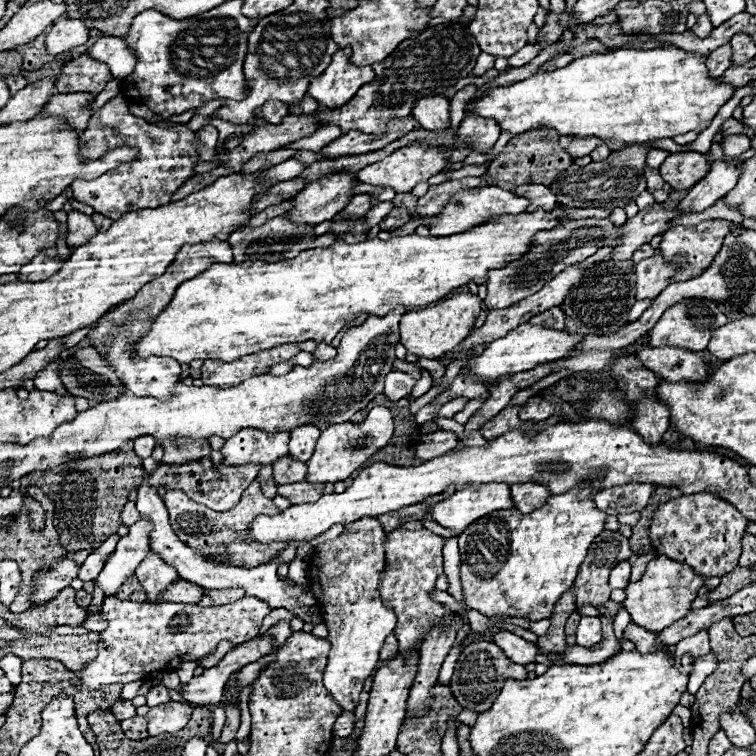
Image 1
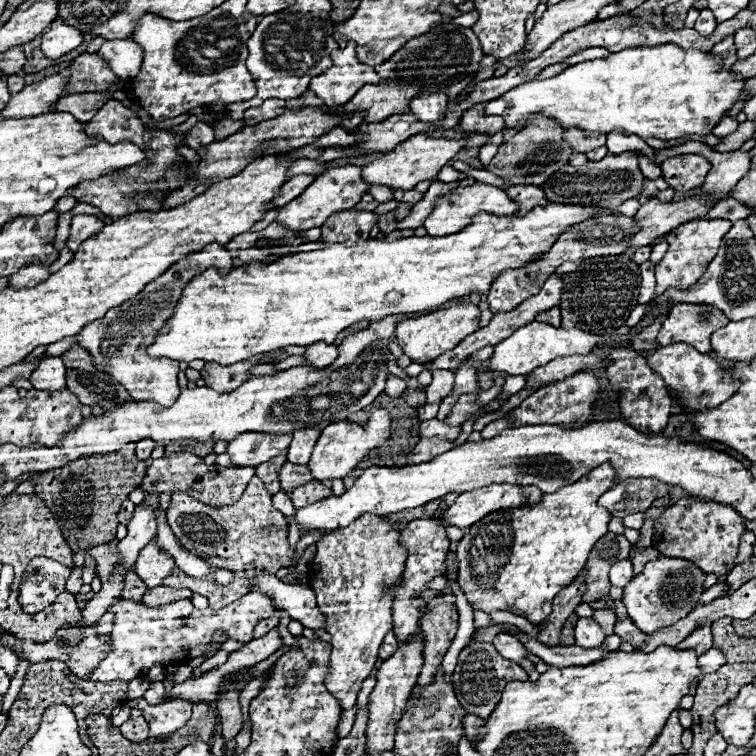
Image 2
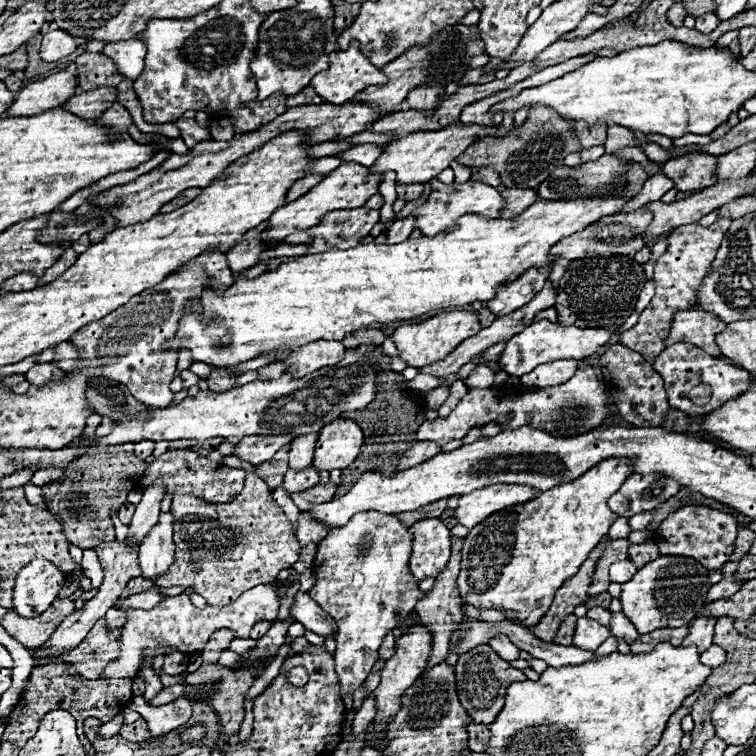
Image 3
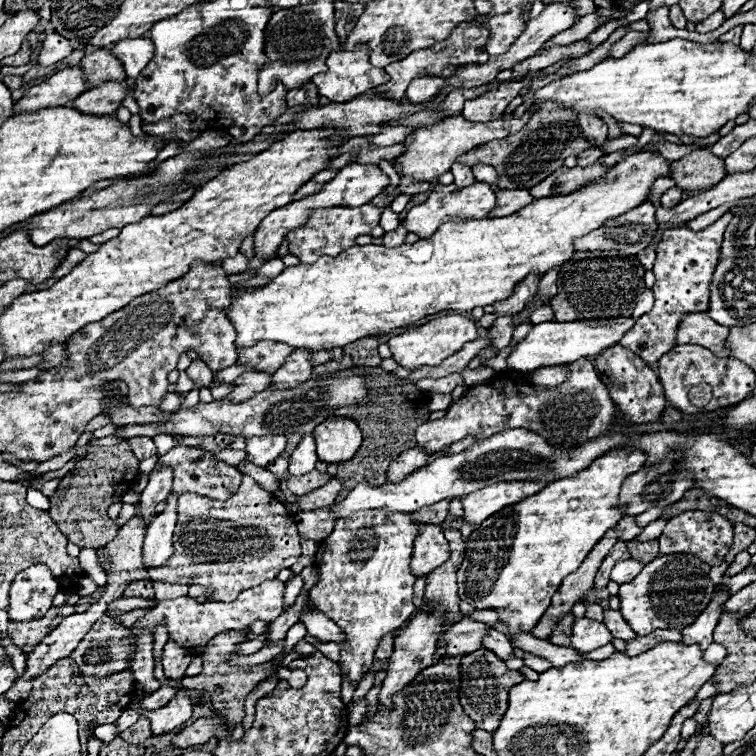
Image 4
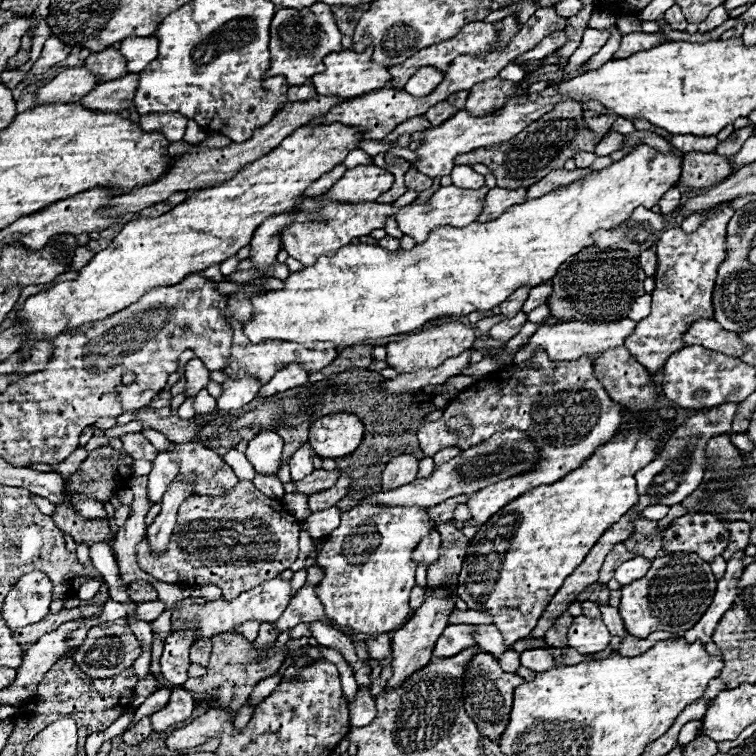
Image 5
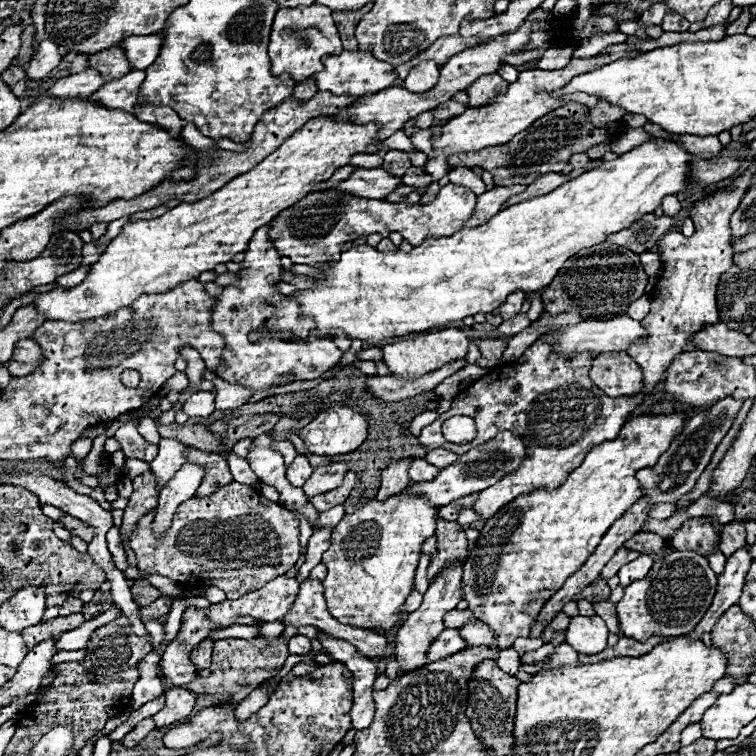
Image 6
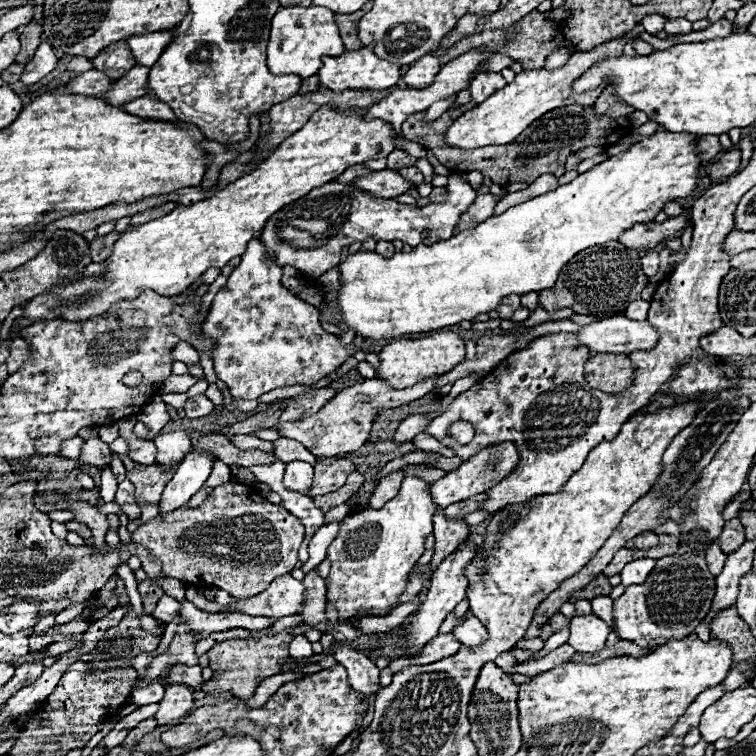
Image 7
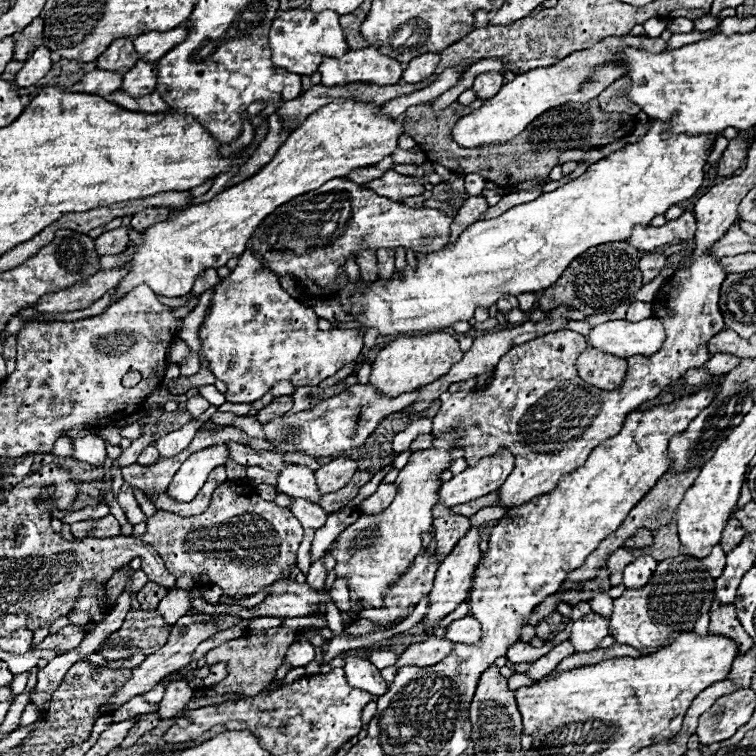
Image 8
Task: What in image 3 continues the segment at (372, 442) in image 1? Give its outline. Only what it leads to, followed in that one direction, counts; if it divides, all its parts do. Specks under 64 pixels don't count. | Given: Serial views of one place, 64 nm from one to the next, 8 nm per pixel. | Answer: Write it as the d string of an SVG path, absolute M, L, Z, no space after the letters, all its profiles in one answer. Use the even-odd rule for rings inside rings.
M338 418L318 432L318 442L314 450L314 468L342 470L358 458L362 444L364 434L360 426L352 420Z

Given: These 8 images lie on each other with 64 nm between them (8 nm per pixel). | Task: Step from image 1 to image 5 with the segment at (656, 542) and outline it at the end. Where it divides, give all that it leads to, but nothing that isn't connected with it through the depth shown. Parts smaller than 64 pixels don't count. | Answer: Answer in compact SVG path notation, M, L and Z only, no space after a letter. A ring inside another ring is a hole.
M686 514L676 518L664 532L662 548L666 552L694 552L712 562L728 544L728 528L714 514Z

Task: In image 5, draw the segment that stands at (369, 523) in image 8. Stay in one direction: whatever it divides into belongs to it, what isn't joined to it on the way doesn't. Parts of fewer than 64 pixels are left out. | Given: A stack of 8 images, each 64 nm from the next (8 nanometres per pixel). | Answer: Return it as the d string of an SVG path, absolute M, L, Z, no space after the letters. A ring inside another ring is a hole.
M362 504L350 512L342 512L340 526L326 538L316 564L324 568L324 580L318 584L318 596L324 604L324 612L340 626L364 636L384 634L400 628L412 614L408 606L410 590L414 588L412 552L422 536L434 530L434 522L428 518L424 508L386 508L376 504Z

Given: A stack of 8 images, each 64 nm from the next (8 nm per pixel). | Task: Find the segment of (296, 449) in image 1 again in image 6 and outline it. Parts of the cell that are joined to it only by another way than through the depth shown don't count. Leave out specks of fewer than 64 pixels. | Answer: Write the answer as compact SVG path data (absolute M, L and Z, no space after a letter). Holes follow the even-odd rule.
M296 456L294 462L288 466L286 478L290 480L290 484L294 484L294 486L300 488L304 484L306 476L310 476L310 472L312 472L312 466L308 464L308 458L306 456Z

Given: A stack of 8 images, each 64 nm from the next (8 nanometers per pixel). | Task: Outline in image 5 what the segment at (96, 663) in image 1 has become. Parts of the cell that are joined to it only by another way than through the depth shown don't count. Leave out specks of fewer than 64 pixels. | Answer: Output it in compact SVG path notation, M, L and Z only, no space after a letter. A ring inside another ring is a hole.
M274 578L274 580L266 580L260 586L242 592L238 598L234 600L218 600L218 602L208 602L204 606L182 606L180 612L172 612L172 626L174 630L182 630L186 626L190 626L192 622L196 622L196 632L200 632L202 638L212 638L216 634L222 632L230 632L232 628L240 626L246 620L258 620L258 622L274 622L278 620L278 616L282 616L282 612L286 610L286 606L292 600L292 586L290 580L282 580L282 578Z

